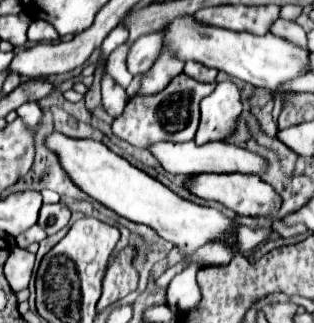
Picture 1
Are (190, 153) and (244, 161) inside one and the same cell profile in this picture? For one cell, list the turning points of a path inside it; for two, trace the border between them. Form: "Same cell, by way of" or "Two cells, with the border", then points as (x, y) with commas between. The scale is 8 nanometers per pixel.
Same cell, by way of (217, 154)

